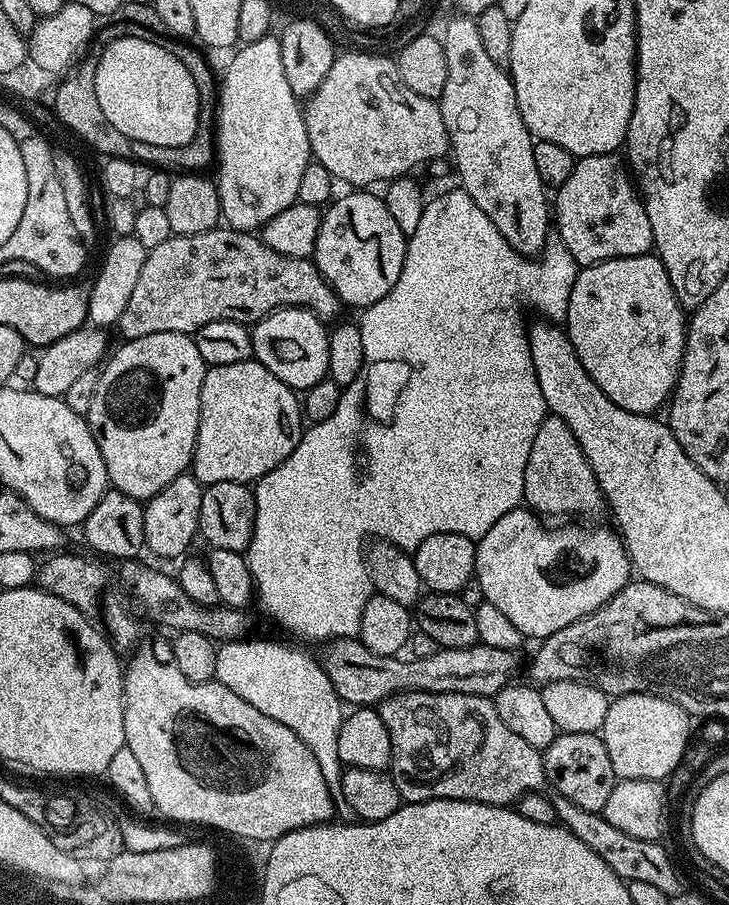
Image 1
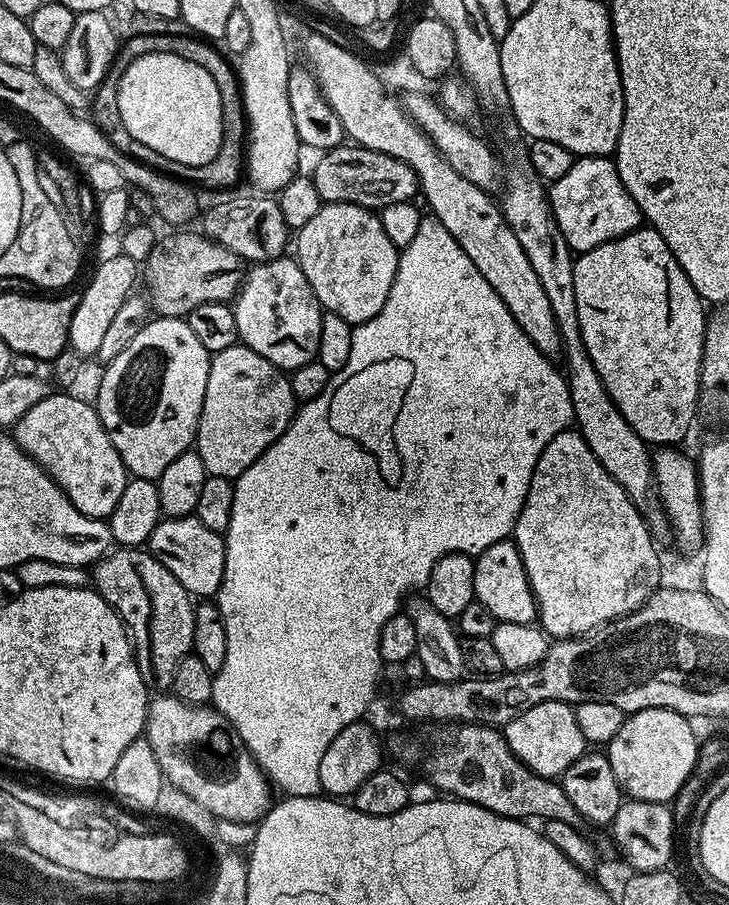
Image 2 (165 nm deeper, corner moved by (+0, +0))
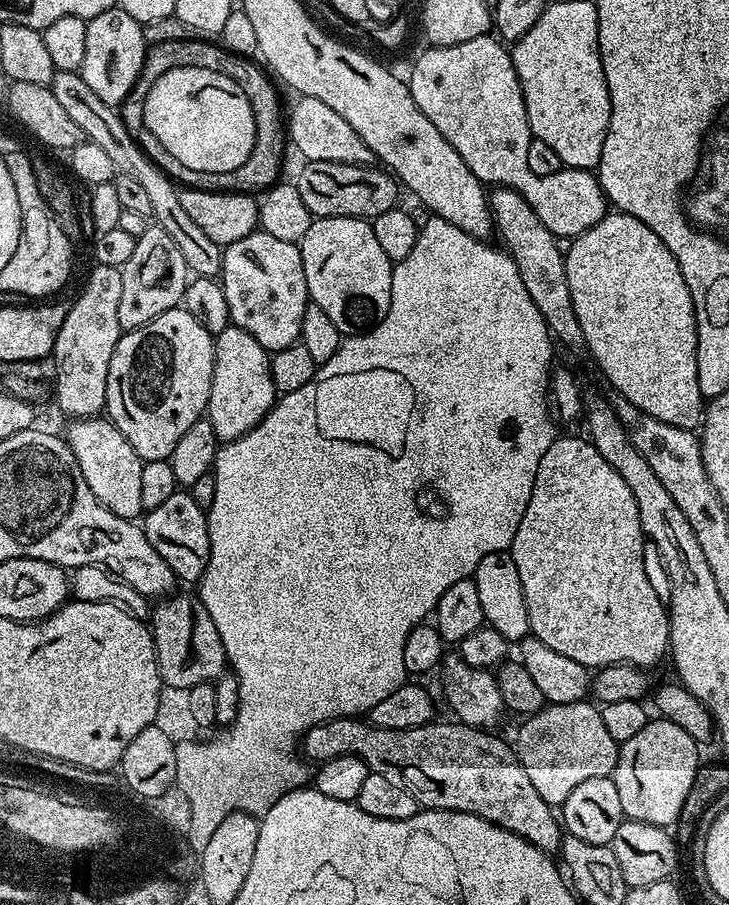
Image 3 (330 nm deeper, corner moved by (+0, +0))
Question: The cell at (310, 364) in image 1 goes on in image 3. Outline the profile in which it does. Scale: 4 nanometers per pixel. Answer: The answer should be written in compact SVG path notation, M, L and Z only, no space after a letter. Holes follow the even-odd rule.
M257 230L227 245L222 255L222 283L231 323L246 330L269 353L297 343L302 314L306 314L310 303L299 244L282 242L282 238Z

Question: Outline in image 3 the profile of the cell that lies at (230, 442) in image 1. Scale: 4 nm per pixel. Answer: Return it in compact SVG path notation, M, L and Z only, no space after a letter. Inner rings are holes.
M230 326L215 333L214 374L210 386L206 419L214 426L217 441L227 442L244 436L258 422L278 399L278 393L270 374L270 353L246 330Z

